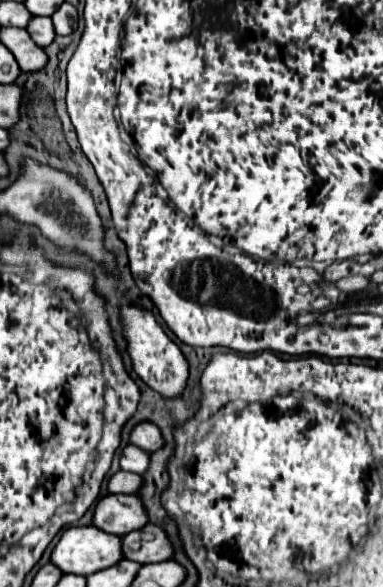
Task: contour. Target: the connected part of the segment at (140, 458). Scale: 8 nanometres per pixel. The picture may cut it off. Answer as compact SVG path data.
M131 444L123 448L123 454L119 458L121 470L135 472L135 474L143 474L147 470L147 464L149 464L149 454L147 452L143 452L141 448L131 446Z

